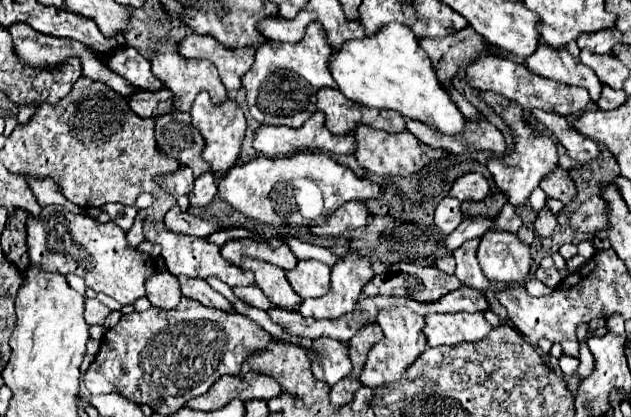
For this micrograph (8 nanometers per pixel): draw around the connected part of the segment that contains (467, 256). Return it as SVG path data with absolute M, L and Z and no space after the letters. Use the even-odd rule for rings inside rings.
M478 239L466 241L460 245L456 251L452 251L452 257L456 259L456 277L462 281L462 285L476 287L478 291L484 293L488 287L488 279L484 277L478 261L476 261L476 249L478 249Z

